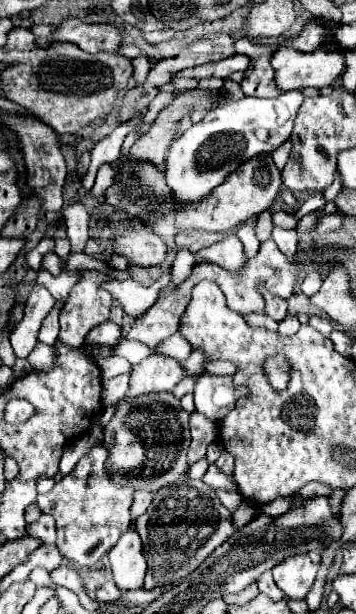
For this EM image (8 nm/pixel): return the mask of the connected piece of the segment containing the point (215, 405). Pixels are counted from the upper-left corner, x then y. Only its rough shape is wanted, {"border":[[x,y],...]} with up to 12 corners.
{"border":[[202,373],[196,411],[218,423],[246,391],[232,377]]}

